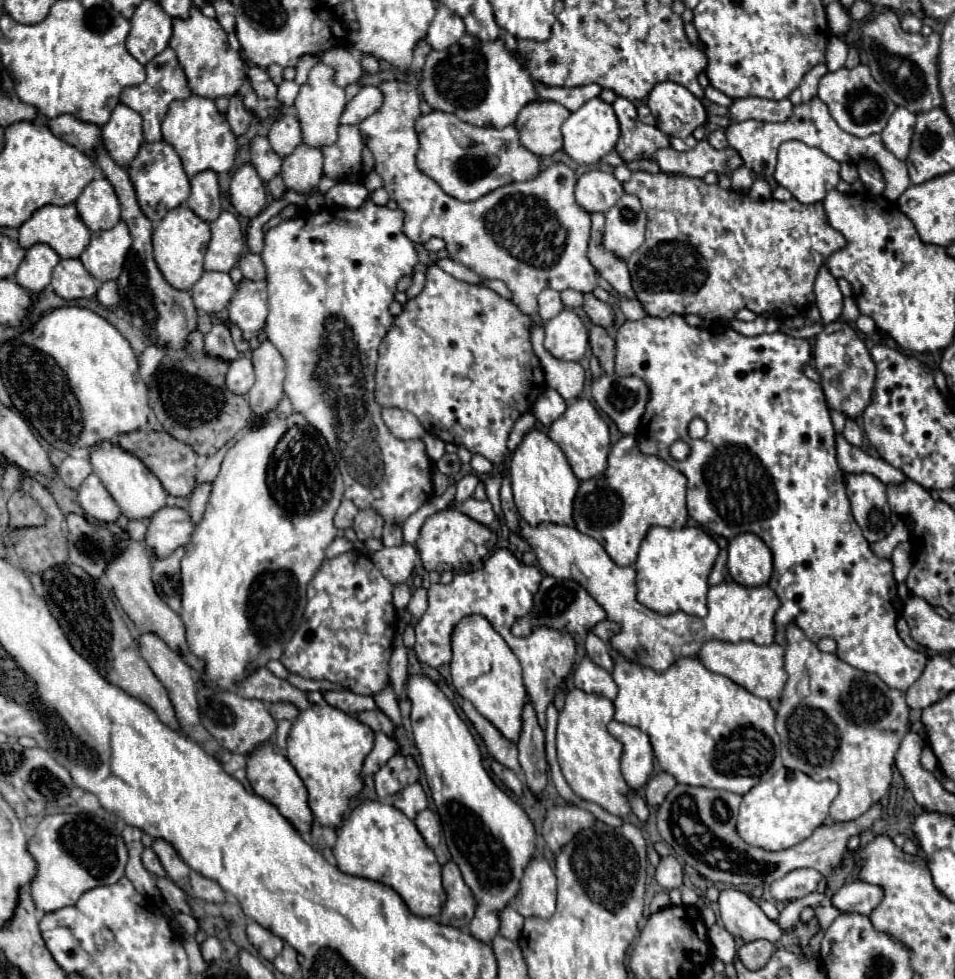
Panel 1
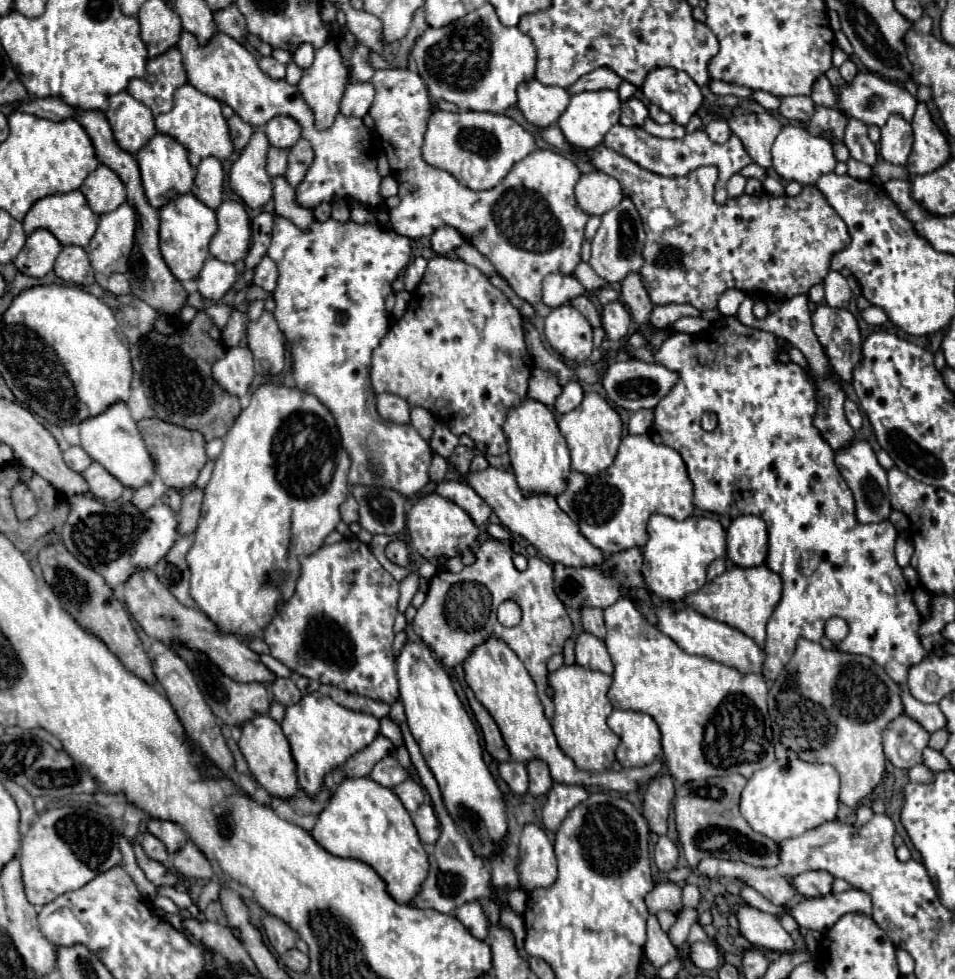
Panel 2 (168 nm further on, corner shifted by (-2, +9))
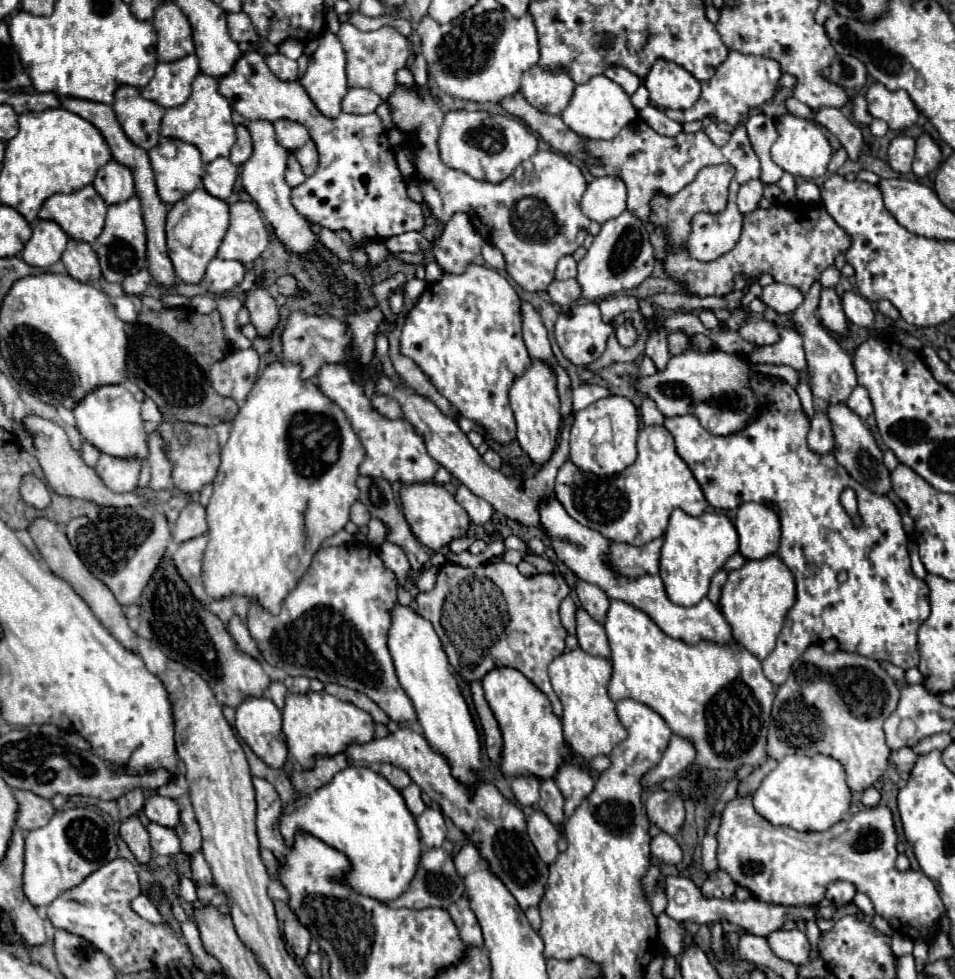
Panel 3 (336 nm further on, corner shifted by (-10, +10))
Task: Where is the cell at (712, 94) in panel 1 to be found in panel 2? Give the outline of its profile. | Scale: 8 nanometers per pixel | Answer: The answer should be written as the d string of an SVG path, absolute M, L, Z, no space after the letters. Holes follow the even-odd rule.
M757 90L751 98L753 98L753 100L757 100L757 102L759 102L765 110L769 110L769 112L777 110L777 108L779 108L779 104L781 104L781 100L779 100L777 96L771 96L769 92L763 92L763 90Z

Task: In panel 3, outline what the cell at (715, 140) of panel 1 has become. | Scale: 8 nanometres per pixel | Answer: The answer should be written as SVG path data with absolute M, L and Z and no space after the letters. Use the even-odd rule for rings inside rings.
M709 123L709 125L705 127L705 133L707 133L707 137L709 137L715 145L725 145L725 143L729 141L729 137L731 137L731 133L729 133L729 131L723 131L717 123Z

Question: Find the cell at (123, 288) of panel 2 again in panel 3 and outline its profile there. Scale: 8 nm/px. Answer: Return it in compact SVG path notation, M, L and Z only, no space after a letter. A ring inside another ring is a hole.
M143 269L143 271L139 271L135 275L129 275L127 279L123 279L121 287L123 287L123 291L127 295L141 295L147 289L149 283L151 283L151 275L149 275L147 269Z

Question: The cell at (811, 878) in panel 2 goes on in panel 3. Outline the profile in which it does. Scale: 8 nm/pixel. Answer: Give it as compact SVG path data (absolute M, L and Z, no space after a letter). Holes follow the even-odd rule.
M833 881L833 883L827 887L827 893L825 893L825 897L827 897L831 903L835 903L835 905L845 905L845 903L849 903L849 901L853 899L853 895L855 895L855 887L853 887L851 883L847 883L847 881Z

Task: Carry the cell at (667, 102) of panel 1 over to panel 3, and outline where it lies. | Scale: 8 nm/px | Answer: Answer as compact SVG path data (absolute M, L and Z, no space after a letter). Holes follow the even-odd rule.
M657 59L643 79L649 99L661 109L691 109L701 97L699 81L683 67Z

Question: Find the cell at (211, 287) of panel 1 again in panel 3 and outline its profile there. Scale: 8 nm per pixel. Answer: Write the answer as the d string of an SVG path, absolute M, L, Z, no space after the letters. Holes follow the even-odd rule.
M215 257L207 265L207 291L213 295L223 295L237 287L243 281L243 275L245 267L241 263Z

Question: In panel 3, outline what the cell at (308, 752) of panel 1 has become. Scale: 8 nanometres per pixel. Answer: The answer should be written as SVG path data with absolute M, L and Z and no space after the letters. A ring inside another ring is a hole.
M309 691L305 695L287 695L283 707L283 733L287 739L288 761L295 767L296 764L303 769L315 767L319 757L329 759L349 745L355 743L369 743L375 739L375 723L369 713L361 711L353 703L339 701L337 697L321 691Z

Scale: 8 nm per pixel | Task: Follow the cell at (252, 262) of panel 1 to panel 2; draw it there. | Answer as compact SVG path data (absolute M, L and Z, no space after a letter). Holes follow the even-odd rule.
M263 256L263 260L255 266L253 282L263 290L273 290L277 286L277 266L269 256Z

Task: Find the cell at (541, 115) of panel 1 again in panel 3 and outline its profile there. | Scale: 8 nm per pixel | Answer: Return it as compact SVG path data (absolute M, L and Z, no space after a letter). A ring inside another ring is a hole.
M539 65L531 67L523 73L521 93L523 97L539 111L549 115L561 115L571 101L575 91L575 83L565 71L549 73Z

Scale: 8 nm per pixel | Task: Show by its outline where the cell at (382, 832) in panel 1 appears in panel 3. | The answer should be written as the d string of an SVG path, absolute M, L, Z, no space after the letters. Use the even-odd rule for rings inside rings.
M347 767L331 783L299 799L297 811L281 817L279 831L287 845L293 843L297 831L307 831L345 853L353 865L345 883L353 891L383 903L395 901L407 891L421 859L419 829L403 795L383 775L367 767Z

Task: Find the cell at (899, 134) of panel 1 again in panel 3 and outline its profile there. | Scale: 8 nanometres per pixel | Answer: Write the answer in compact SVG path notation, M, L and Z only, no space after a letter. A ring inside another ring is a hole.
M897 135L889 143L887 157L889 157L889 165L893 171L909 173L913 157L915 157L915 139L909 135Z

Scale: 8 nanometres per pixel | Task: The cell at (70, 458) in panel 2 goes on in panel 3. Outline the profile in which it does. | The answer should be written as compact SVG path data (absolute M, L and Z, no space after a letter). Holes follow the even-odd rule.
M83 443L81 445L81 449L79 449L79 455L81 455L81 459L85 461L85 465L89 465L89 467L95 467L95 463L97 463L97 459L99 459L99 455L101 455L101 451L97 449L97 447L93 447L91 443Z

